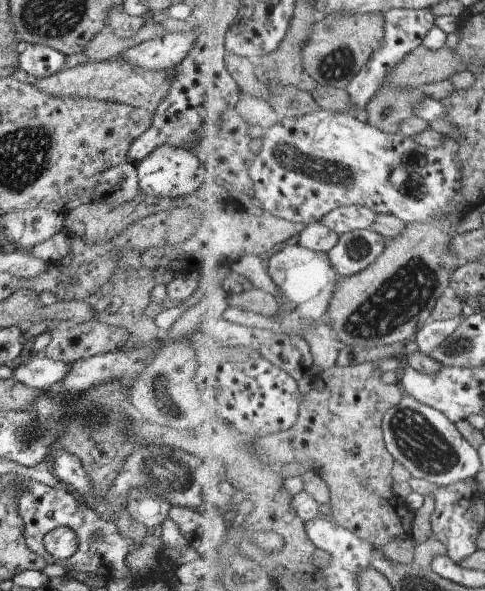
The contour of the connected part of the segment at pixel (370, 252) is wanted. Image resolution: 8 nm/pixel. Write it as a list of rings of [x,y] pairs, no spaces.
[[[373,229],[353,230],[344,233],[337,242],[337,245],[328,251],[328,256],[332,266],[343,278],[355,275],[364,269],[367,269],[386,248],[387,240]]]

